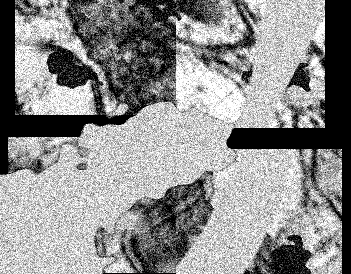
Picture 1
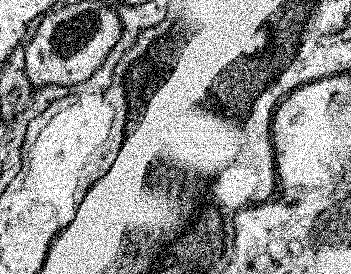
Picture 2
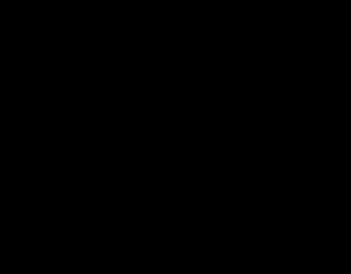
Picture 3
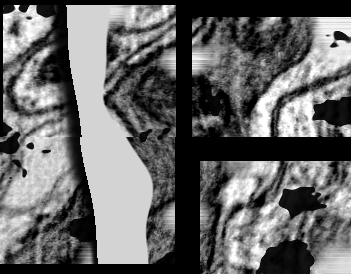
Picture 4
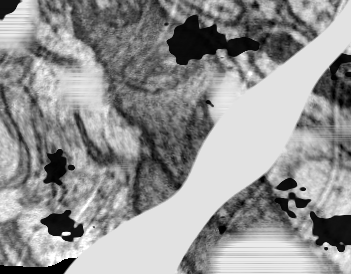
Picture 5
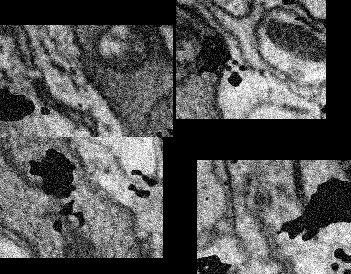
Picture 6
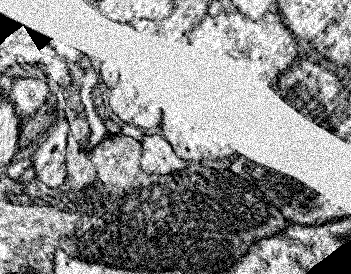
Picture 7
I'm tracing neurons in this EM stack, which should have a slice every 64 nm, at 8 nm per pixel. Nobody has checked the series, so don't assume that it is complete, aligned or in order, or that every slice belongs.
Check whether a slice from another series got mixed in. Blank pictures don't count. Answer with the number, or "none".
7

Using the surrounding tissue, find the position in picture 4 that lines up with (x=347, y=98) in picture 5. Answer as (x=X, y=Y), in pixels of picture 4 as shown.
(x=18, y=91)

